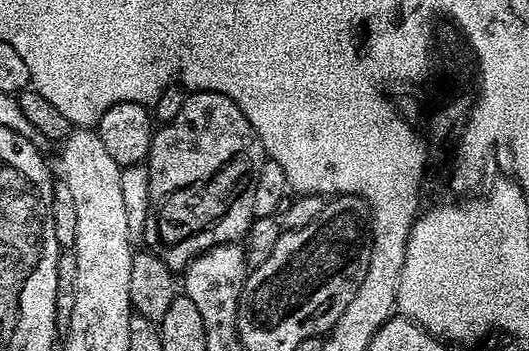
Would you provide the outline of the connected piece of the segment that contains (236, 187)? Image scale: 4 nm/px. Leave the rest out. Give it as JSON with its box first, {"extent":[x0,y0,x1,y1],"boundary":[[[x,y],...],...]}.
{"extent":[145,90,265,270],"boundary":[[[211,90],[190,92],[185,98],[179,115],[175,115],[175,119],[164,122],[154,132],[147,158],[150,205],[145,221],[163,219],[163,233],[169,243],[179,243],[183,241],[181,237],[203,227],[201,241],[193,245],[171,245],[171,251],[167,251],[169,255],[165,255],[163,259],[163,263],[167,263],[169,269],[184,270],[199,254],[206,253],[211,247],[237,243],[244,238],[249,224],[254,219],[255,187],[265,156],[265,149],[252,129],[251,123],[243,115],[243,111],[227,95],[213,93]]]}

